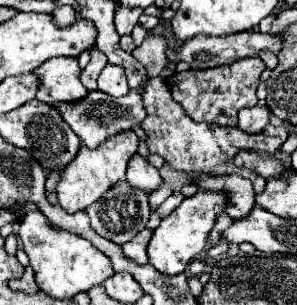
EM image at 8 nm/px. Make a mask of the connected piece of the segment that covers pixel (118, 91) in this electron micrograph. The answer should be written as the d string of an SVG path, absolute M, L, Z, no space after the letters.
M107 63L99 75L99 89L105 91L111 97L121 97L125 93L129 93L127 87L127 79L125 79L125 71L119 65L111 65Z

